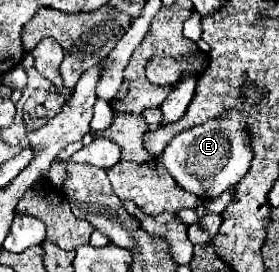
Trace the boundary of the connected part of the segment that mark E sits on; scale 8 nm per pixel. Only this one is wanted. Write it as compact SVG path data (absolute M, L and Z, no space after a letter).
M229 112L223 118L209 120L185 132L179 132L163 150L161 162L175 178L175 182L179 182L179 186L189 194L201 198L202 201L221 196L249 170L251 148L245 130L245 118Z

